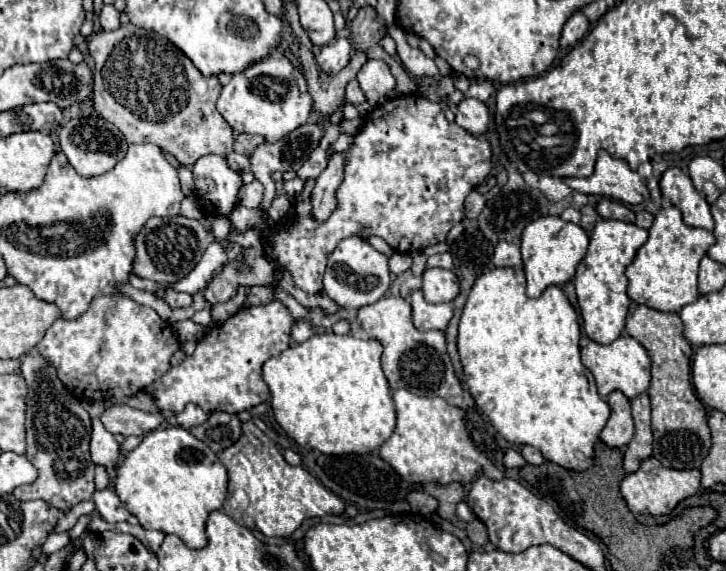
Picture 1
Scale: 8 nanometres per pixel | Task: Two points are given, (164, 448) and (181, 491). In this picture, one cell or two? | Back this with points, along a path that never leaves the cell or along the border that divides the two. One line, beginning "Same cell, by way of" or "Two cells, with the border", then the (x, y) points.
Same cell, by way of (168, 487)

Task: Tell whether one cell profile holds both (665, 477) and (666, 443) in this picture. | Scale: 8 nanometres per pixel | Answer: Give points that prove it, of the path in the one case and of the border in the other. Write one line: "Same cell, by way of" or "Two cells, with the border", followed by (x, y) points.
Two cells, with the border (653, 455), (666, 468), (673, 468), (674, 470), (700, 469)

